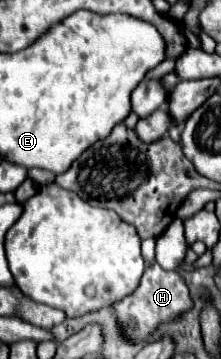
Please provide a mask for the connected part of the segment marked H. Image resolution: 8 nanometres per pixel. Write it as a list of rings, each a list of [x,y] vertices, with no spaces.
[[[154,263],[144,271],[138,289],[116,303],[116,315],[124,327],[126,337],[132,339],[134,343],[140,343],[140,341],[146,341],[148,335],[160,323],[178,319],[190,307],[192,307],[192,299],[188,295],[188,287],[186,287],[184,279],[176,271],[166,271],[158,263]]]

